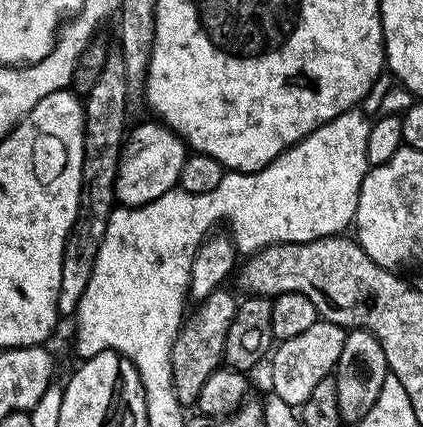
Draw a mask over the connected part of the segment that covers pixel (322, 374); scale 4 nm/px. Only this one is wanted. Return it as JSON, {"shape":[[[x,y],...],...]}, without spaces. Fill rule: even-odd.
{"shape":[[[319,320],[305,329],[300,336],[291,336],[291,340],[280,343],[272,351],[273,358],[273,387],[272,393],[279,396],[279,400],[287,400],[295,408],[301,407],[311,396],[315,384],[319,380],[330,377],[336,371],[339,352],[343,352],[343,340],[346,327],[336,326],[330,322]]]}

